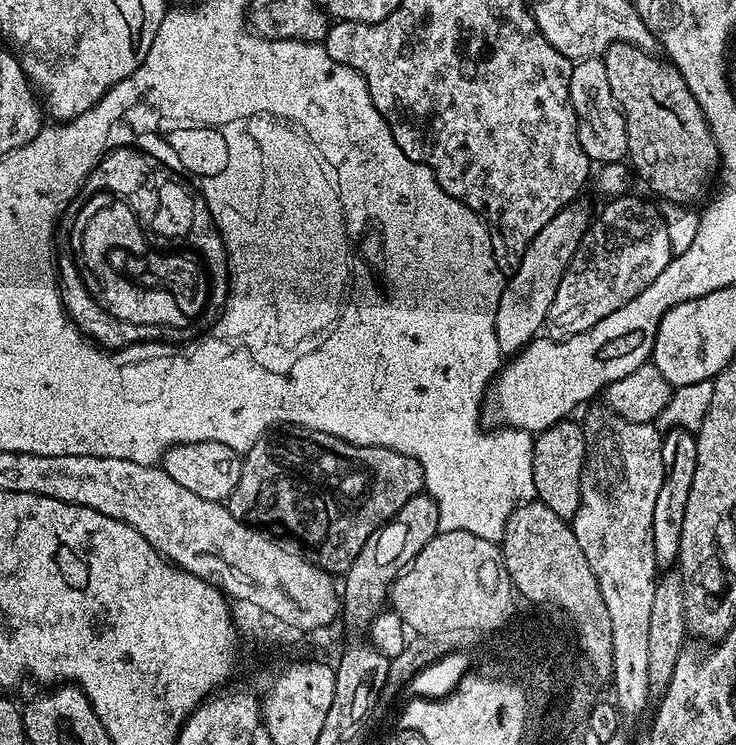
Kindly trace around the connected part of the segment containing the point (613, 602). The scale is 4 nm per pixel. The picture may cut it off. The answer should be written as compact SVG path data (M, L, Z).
M612 414L609 420L596 424L586 432L588 452L584 456L584 469L580 479L580 505L570 521L575 538L582 548L590 569L597 576L606 610L612 623L612 675L610 683L616 691L614 703L621 717L636 716L648 704L648 633L650 631L650 605L654 599L654 586L658 569L654 558L652 523L654 502L662 490L664 463L660 442L662 432L655 423L631 424Z

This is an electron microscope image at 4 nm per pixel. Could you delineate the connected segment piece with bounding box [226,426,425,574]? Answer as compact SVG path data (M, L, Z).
M277 426L265 432L258 438L258 442L254 442L254 446L250 446L248 452L243 453L238 486L234 486L234 490L228 495L226 507L230 510L230 514L234 514L234 518L238 518L243 524L253 526L277 524L280 528L288 528L289 534L287 533L287 535L289 537L297 536L297 538L292 538L299 541L301 545L309 544L316 551L317 557L315 556L315 559L325 572L343 574L348 571L348 567L354 562L354 558L358 558L358 550L362 550L362 546L366 546L366 538L370 538L370 534L377 532L387 520L392 520L394 514L398 514L398 510L402 510L402 506L406 506L406 502L410 502L410 498L419 496L424 491L424 468L420 465L419 460L410 458L406 454L395 452L389 448L360 448L357 444L347 444L345 440L339 440L330 434L315 432L309 428Z

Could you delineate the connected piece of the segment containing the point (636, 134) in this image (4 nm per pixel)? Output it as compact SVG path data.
M618 40L605 50L602 57L606 66L606 79L610 81L610 90L614 90L614 98L626 122L627 159L635 175L637 172L648 183L649 190L661 196L661 201L681 206L696 206L692 204L699 205L705 199L704 191L708 188L708 179L711 176L713 179L720 163L720 151L694 94L690 94L690 86L686 86L686 78L682 78L682 74L673 68L671 63L663 59L655 60L652 55L651 51L639 48L636 44Z

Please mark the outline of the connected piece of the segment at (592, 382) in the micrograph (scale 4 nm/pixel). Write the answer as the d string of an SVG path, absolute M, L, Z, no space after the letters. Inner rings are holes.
M600 322L562 341L539 336L501 367L483 401L481 419L492 428L518 428L539 434L560 420L567 419L572 410L598 396L609 384L619 379L618 376L608 376L608 332L600 332Z

